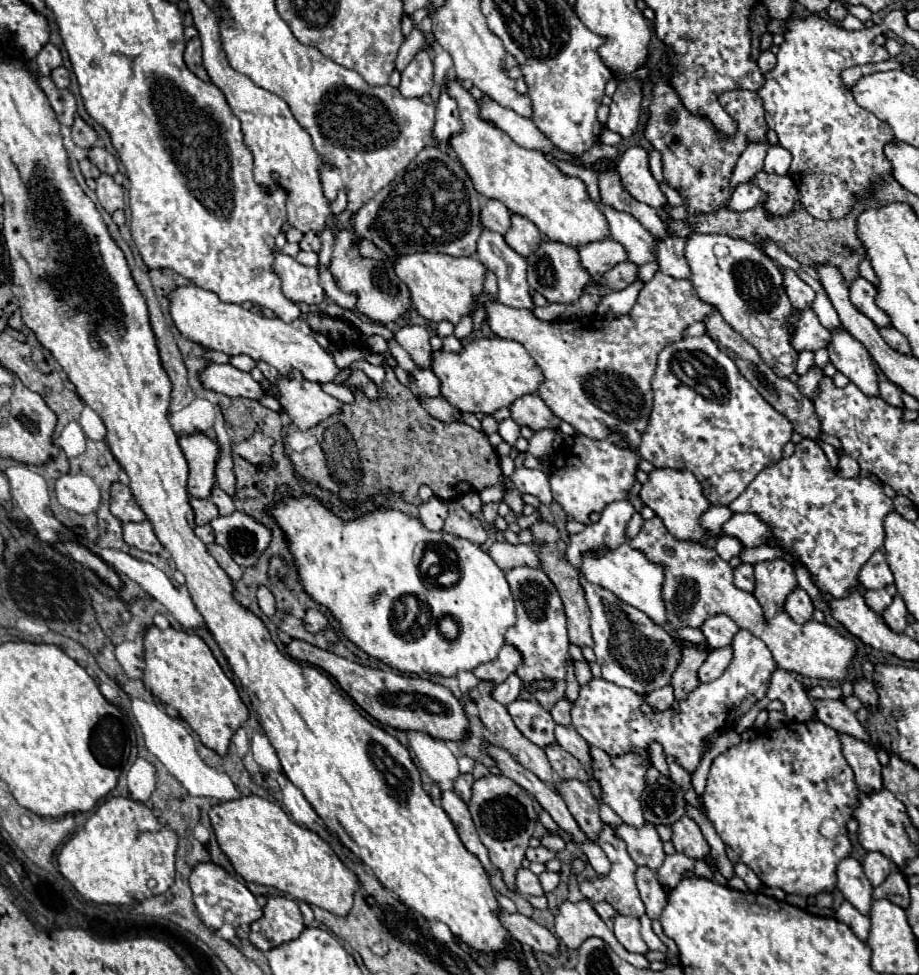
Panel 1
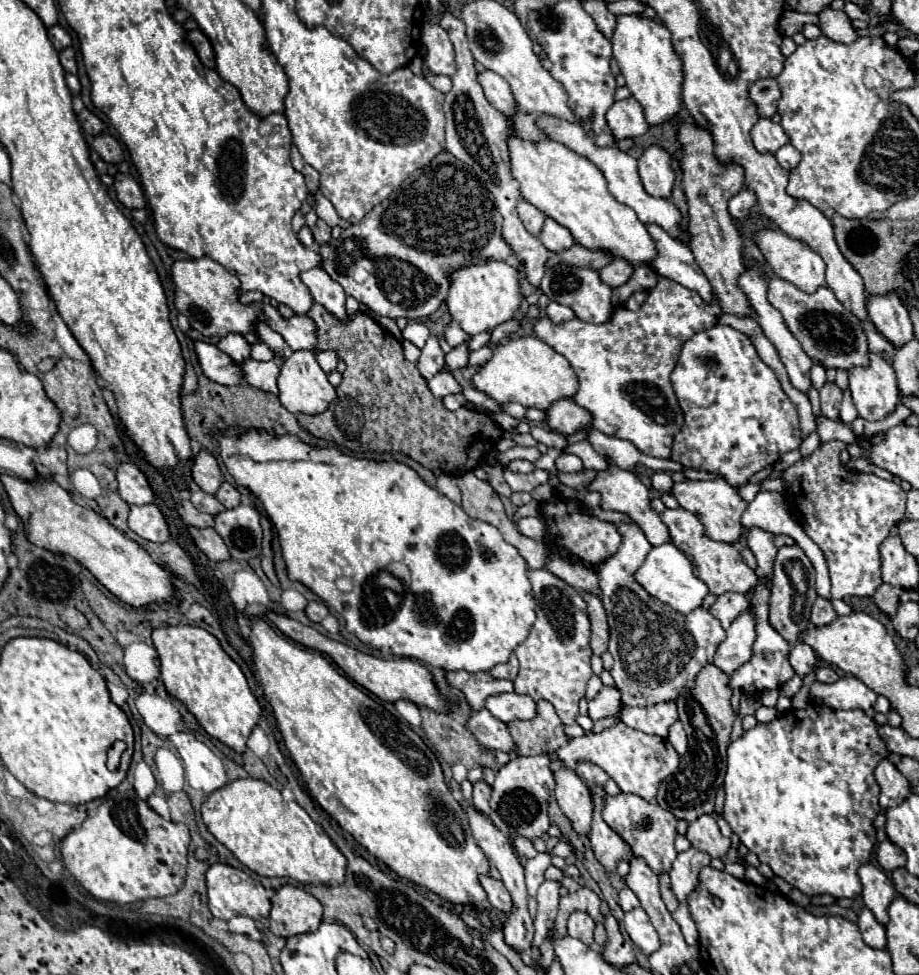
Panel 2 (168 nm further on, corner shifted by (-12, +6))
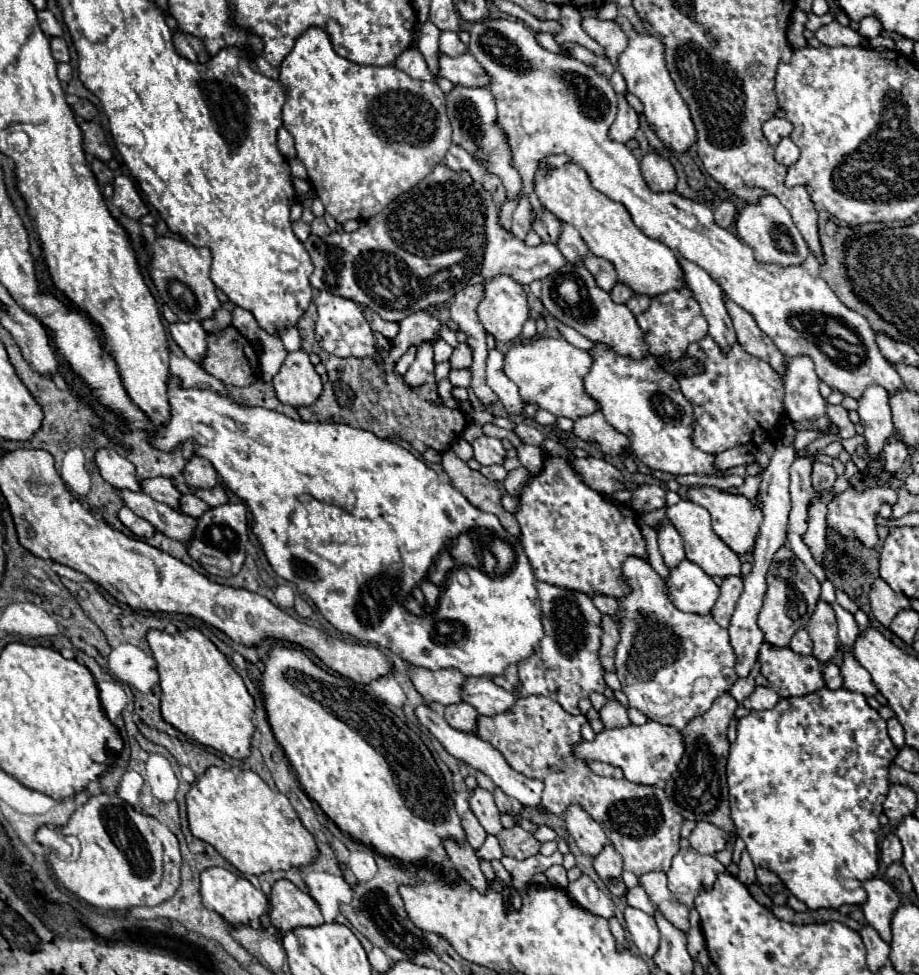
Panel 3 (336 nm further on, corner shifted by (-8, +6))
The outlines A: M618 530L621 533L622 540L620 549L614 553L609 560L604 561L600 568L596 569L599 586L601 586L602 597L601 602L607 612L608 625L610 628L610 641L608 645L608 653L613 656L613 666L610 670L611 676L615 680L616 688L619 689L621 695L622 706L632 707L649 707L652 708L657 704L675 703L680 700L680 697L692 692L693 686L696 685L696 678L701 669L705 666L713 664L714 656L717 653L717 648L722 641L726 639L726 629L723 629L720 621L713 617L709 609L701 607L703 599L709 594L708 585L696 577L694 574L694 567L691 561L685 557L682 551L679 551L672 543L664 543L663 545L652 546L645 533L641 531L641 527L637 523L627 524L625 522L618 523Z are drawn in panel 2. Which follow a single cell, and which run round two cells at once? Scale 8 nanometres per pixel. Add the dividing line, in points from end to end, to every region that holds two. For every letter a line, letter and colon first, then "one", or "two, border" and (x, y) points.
A: two, border (652, 546), (634, 572), (634, 578), (650, 594), (680, 612), (687, 613), (700, 606)

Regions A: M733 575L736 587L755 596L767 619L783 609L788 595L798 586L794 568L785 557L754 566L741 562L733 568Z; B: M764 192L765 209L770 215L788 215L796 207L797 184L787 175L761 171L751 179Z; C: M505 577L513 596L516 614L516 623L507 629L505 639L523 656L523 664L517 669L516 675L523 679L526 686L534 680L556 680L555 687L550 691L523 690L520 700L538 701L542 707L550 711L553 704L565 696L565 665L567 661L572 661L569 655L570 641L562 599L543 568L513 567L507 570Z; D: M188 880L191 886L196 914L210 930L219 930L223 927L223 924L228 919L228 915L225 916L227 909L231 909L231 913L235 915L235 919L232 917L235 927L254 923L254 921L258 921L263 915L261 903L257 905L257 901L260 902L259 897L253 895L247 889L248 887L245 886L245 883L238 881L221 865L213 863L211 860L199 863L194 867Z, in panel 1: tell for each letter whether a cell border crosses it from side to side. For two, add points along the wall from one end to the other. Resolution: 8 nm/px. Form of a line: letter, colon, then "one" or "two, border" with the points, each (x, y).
A: two, border (754, 566), (753, 580), (753, 593)
B: one
C: one
D: one

